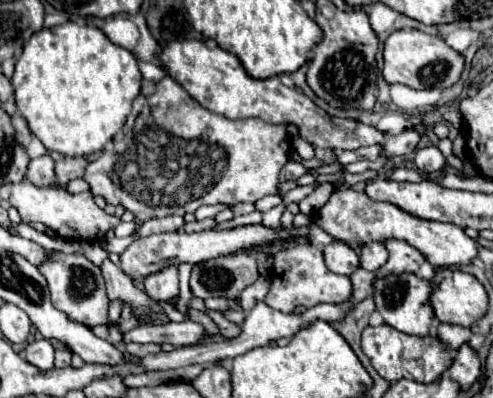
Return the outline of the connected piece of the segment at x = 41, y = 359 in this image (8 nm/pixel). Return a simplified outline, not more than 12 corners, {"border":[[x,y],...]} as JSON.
{"border":[[37,339],[25,347],[25,359],[47,371],[53,367],[53,345]]}

